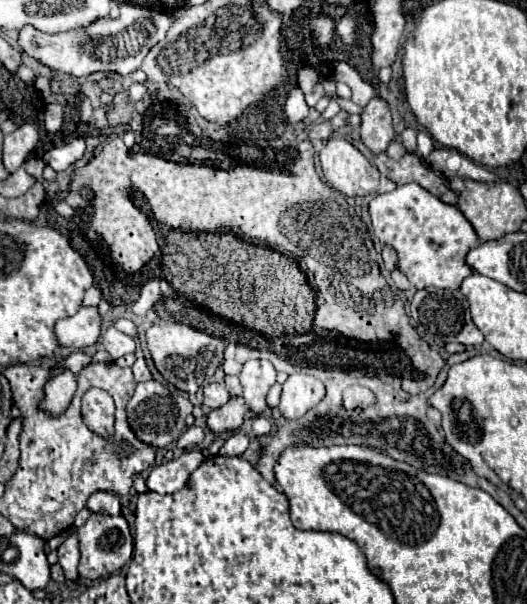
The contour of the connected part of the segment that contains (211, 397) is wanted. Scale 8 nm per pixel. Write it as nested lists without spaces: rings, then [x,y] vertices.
[[[206,383],[204,385],[204,407],[208,409],[218,409],[224,403],[228,403],[230,393],[226,391],[224,385],[220,383]]]

